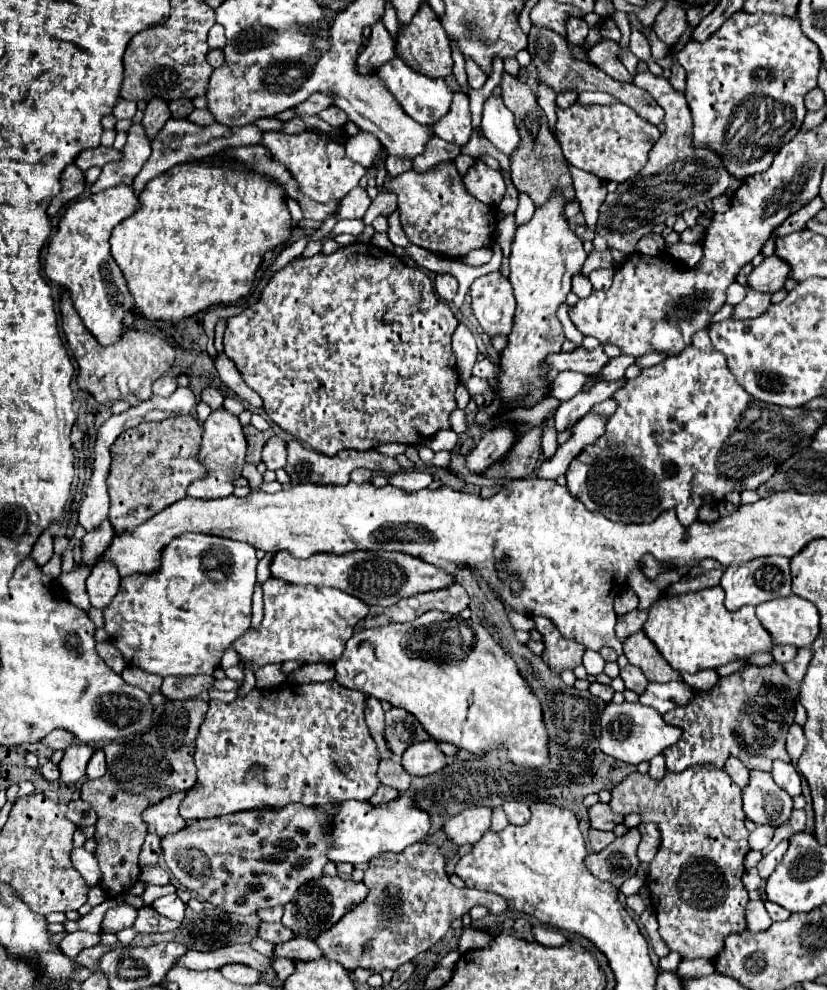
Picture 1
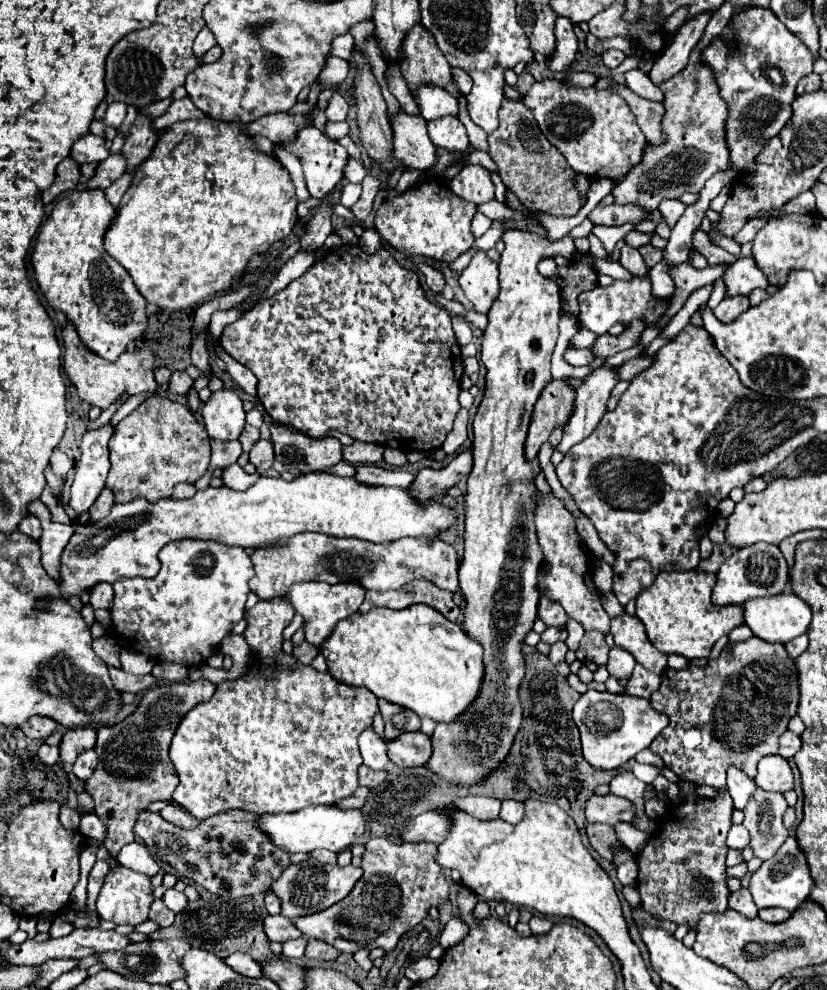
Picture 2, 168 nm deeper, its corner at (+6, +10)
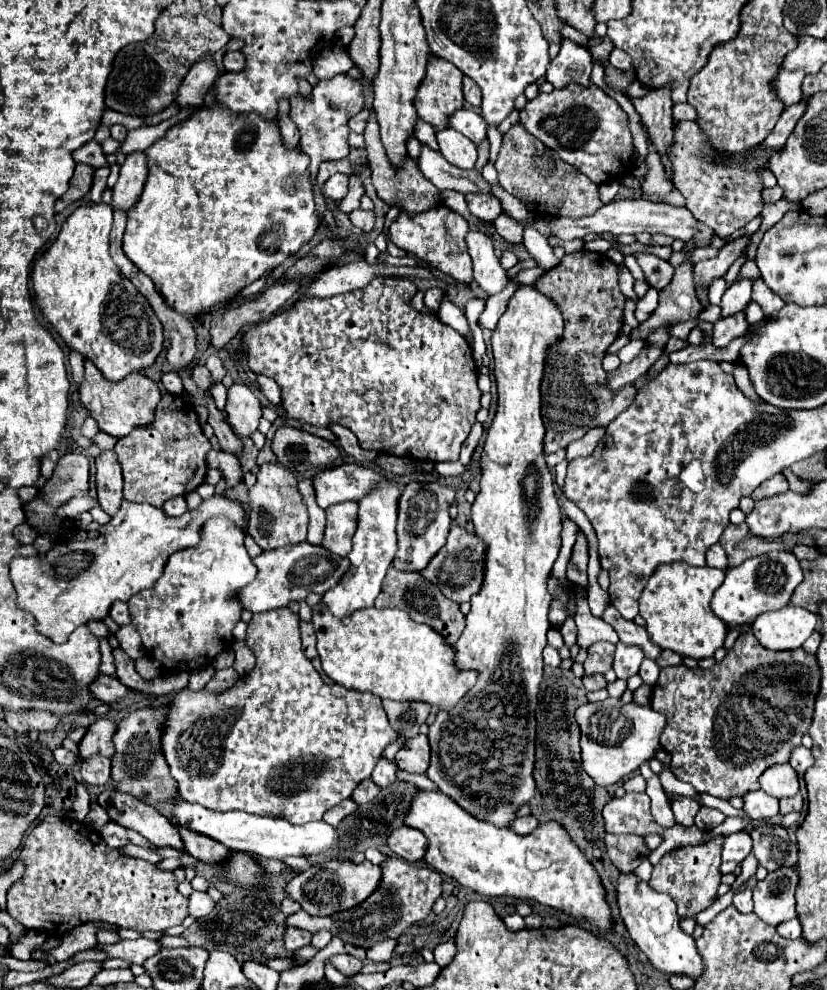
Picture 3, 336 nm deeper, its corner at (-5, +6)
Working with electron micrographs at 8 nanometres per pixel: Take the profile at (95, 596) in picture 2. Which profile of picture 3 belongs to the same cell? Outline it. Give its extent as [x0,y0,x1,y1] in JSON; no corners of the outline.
[109,602,131,626]

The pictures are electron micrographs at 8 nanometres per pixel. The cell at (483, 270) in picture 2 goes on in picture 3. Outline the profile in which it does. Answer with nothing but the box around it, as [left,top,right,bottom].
[467,232,509,296]

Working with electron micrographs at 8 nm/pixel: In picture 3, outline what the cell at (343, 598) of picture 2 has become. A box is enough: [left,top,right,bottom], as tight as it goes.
[321,480,401,618]

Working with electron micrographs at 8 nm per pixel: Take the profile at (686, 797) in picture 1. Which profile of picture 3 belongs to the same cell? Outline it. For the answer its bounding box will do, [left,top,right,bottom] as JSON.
[649,836,725,918]

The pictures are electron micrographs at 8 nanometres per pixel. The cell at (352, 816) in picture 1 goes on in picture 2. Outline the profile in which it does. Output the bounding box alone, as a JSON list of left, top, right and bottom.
[258,806,366,854]

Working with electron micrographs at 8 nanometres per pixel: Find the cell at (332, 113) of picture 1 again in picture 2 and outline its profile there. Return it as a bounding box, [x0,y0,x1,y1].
[326,92,350,122]

